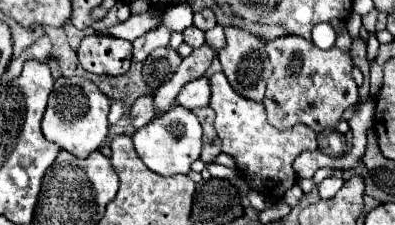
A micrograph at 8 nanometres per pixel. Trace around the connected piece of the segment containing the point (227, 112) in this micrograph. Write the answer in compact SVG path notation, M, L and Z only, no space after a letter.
M222 71L214 73L210 77L210 87L212 87L210 107L216 111L214 127L216 127L218 137L222 141L222 153L234 155L236 167L244 173L244 177L252 189L266 195L268 199L280 199L286 193L286 189L290 189L296 183L292 161L302 151L316 151L318 149L316 133L310 131L310 127L306 127L302 123L294 125L288 131L274 129L266 119L264 105L238 95L230 87L230 83Z

